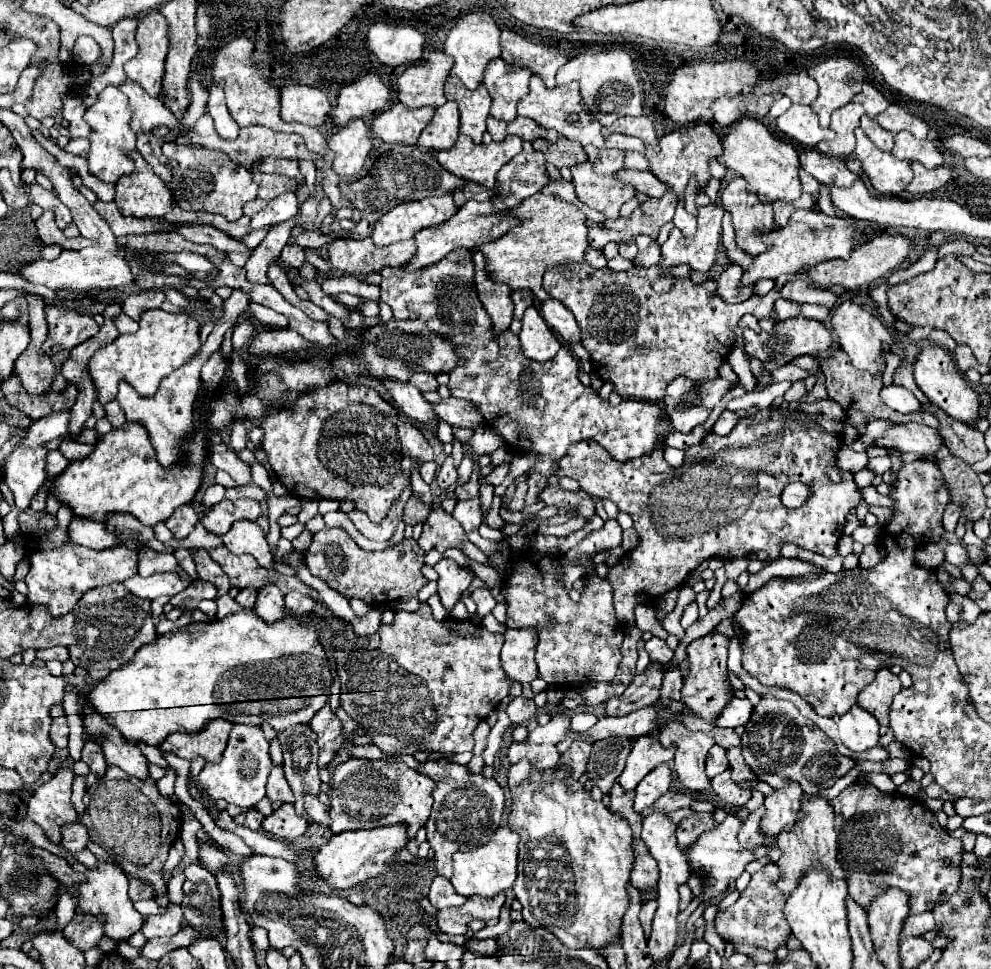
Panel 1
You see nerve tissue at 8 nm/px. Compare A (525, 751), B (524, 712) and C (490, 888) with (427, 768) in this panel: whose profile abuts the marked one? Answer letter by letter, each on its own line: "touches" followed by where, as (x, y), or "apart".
A: apart
B: apart
C: touches (469, 849)

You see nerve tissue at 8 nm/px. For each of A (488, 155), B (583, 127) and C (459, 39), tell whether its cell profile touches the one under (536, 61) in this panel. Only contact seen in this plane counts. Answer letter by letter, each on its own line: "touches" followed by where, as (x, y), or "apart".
A: apart
B: touches (542, 81)
C: touches (500, 44)

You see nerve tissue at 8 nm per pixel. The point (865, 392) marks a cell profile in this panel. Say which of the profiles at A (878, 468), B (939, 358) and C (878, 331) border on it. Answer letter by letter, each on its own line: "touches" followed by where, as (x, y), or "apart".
A: apart
B: apart
C: touches (852, 364)

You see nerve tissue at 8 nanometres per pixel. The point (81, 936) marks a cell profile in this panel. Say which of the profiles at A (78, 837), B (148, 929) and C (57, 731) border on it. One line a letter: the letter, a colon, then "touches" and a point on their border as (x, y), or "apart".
A: apart
B: apart
C: apart

